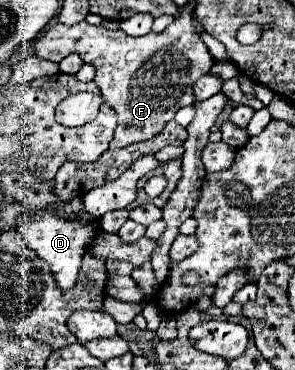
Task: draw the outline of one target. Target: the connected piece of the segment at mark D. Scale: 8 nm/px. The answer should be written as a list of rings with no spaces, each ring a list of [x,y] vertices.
[[[38,213],[34,217],[20,217],[18,225],[20,225],[18,231],[24,233],[32,251],[50,265],[56,285],[64,291],[72,289],[72,285],[76,285],[76,281],[78,281],[80,263],[82,263],[82,257],[88,249],[86,243],[90,243],[94,237],[94,225],[70,223],[62,217],[56,217],[54,213]]]

